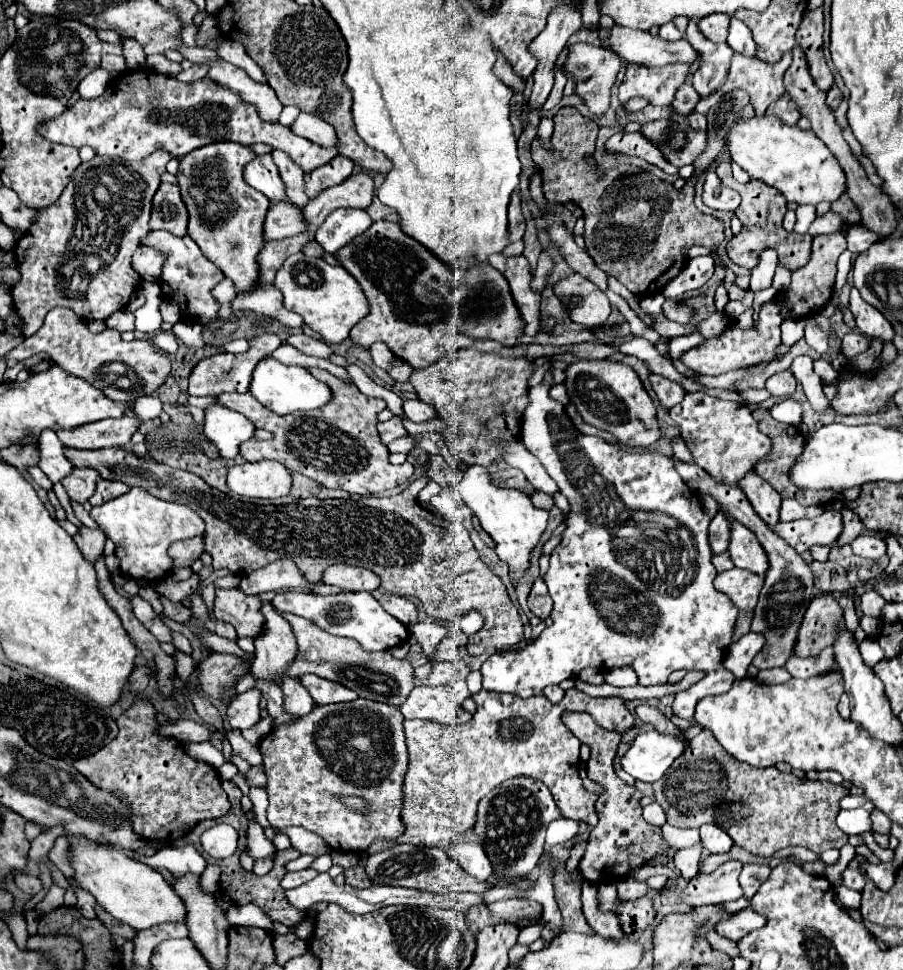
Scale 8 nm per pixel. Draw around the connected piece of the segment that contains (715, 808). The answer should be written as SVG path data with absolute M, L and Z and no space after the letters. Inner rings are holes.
M702 729L702 731L700 731L700 735L690 743L690 749L688 749L686 753L682 753L682 755L670 765L670 769L664 773L664 777L658 779L652 787L654 787L656 801L658 801L658 803L662 805L662 809L666 811L666 819L668 819L670 825L676 825L676 827L698 827L698 825L702 823L702 819L704 819L704 821L710 819L710 821L714 821L714 823L722 823L722 827L730 833L730 837L734 839L736 845L740 845L740 847L744 847L744 849L748 849L750 853L760 855L760 857L772 857L776 851L780 851L780 849L784 849L784 847L788 847L788 845L802 845L802 847L814 851L816 855L822 855L822 853L828 851L828 849L840 849L842 845L848 843L848 835L846 835L842 829L838 829L838 825L836 825L836 815L838 815L838 811L840 811L840 799L846 797L846 795L850 793L848 787L844 787L844 785L836 785L836 783L830 783L830 781L798 779L794 773L782 773L782 771L778 771L776 767L768 767L768 769L750 767L750 765L746 765L746 763L734 759L724 747L720 747L720 743L718 743L716 737L712 735L712 731L708 731L708 729ZM702 807L712 807L712 811L708 813L708 817L702 817L702 819L700 819L700 817L696 817L696 813L698 813L698 809L702 809Z

